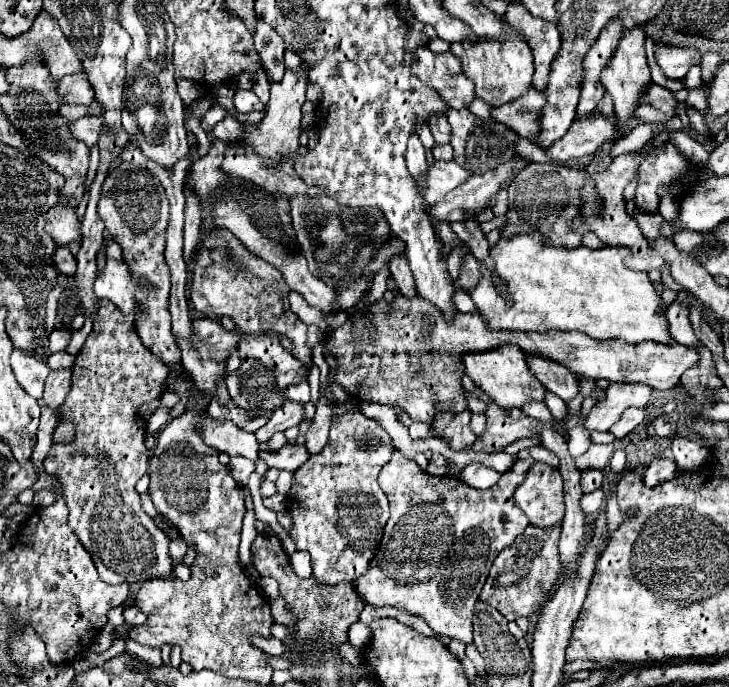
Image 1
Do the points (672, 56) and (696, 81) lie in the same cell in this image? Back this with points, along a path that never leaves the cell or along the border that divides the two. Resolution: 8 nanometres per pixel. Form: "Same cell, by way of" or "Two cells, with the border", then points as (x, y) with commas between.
Two cells, with the border (683, 81), (686, 77), (686, 74), (691, 70), (691, 67), (694, 67), (695, 65), (700, 65)

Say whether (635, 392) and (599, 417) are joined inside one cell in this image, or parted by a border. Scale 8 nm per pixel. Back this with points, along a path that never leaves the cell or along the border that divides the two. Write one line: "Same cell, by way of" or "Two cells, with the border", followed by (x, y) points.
Same cell, by way of (636, 393)

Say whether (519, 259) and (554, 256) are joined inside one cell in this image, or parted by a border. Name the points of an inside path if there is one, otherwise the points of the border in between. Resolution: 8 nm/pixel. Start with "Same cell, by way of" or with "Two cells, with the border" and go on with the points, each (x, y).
Same cell, by way of (537, 258)

